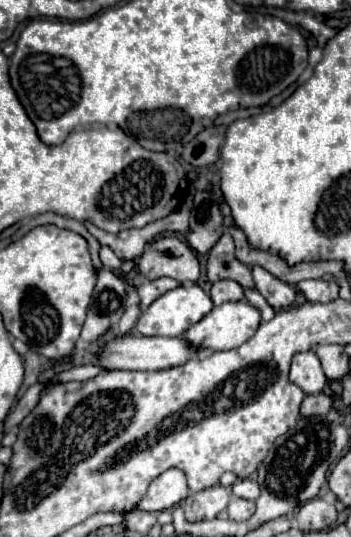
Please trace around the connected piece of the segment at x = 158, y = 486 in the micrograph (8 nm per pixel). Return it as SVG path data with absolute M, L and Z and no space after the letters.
M168 469L162 475L158 475L142 501L138 503L140 511L162 511L178 505L188 495L186 475L180 469Z

